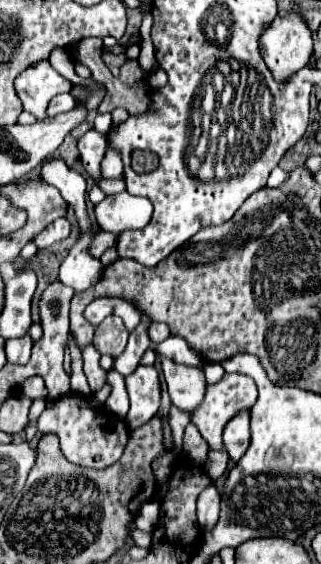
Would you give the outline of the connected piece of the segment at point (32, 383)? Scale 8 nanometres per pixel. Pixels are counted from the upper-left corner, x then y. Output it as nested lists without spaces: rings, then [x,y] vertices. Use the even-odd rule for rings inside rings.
[[[27,378],[27,380],[21,384],[21,392],[23,392],[23,394],[29,394],[33,400],[46,399],[48,395],[41,378]]]

